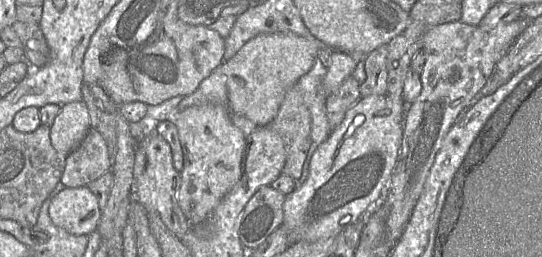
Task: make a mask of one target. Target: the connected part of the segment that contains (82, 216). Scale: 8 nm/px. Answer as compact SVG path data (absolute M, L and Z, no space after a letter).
M88 186L64 188L49 205L53 224L72 235L88 235L97 231L101 215L98 199Z

